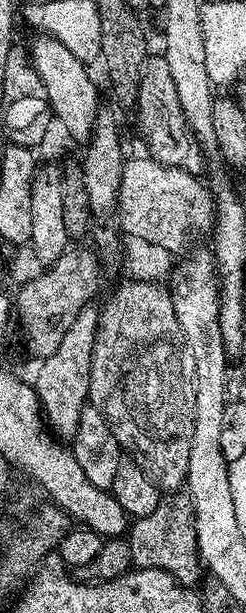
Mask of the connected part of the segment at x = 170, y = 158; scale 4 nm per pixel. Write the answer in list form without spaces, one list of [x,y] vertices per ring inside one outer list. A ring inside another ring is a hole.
[[[162,54],[149,55],[141,67],[140,81],[137,82],[137,100],[134,107],[136,128],[144,139],[147,155],[153,160],[161,160],[175,168],[193,174],[203,173],[206,153],[188,129],[182,106],[178,102],[178,90],[174,90],[174,78],[170,75],[170,62]]]

